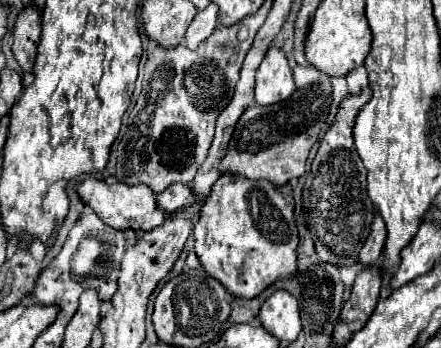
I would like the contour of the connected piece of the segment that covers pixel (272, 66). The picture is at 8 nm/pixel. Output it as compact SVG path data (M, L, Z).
M271 47L257 69L255 81L255 103L271 105L287 99L295 91L293 71L283 49Z

